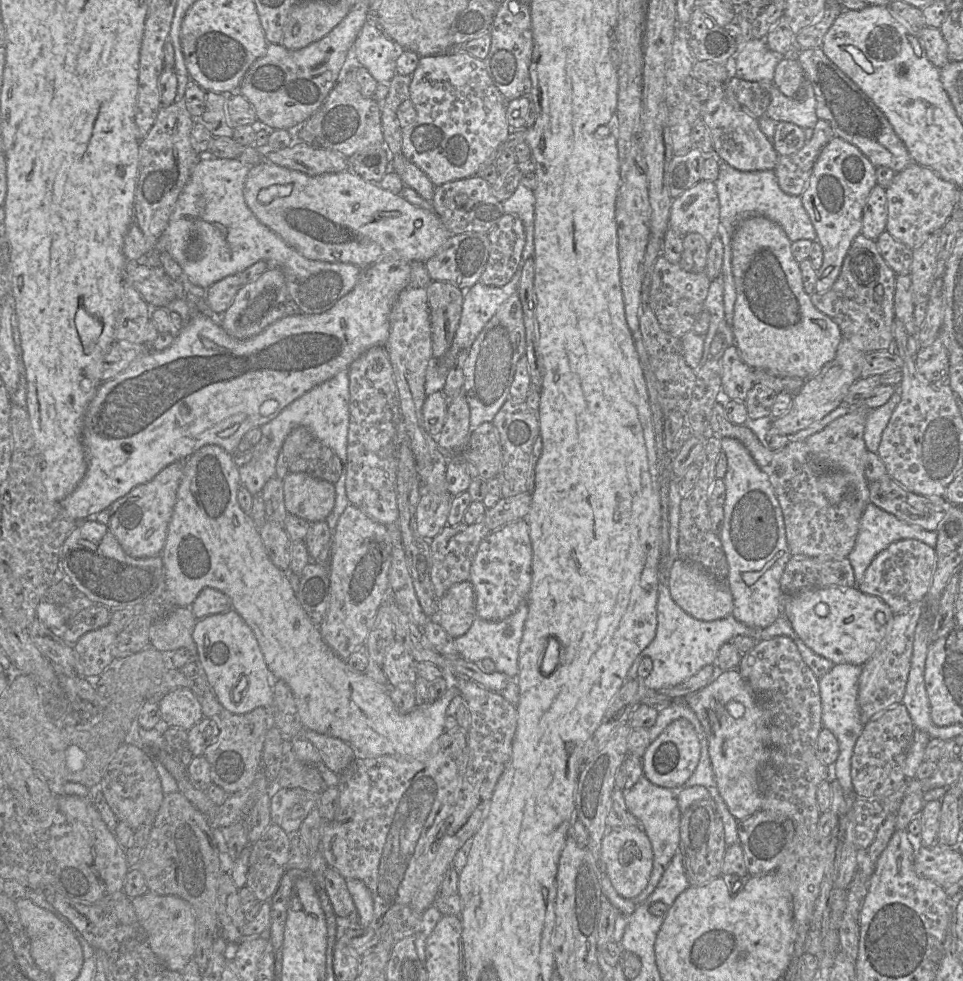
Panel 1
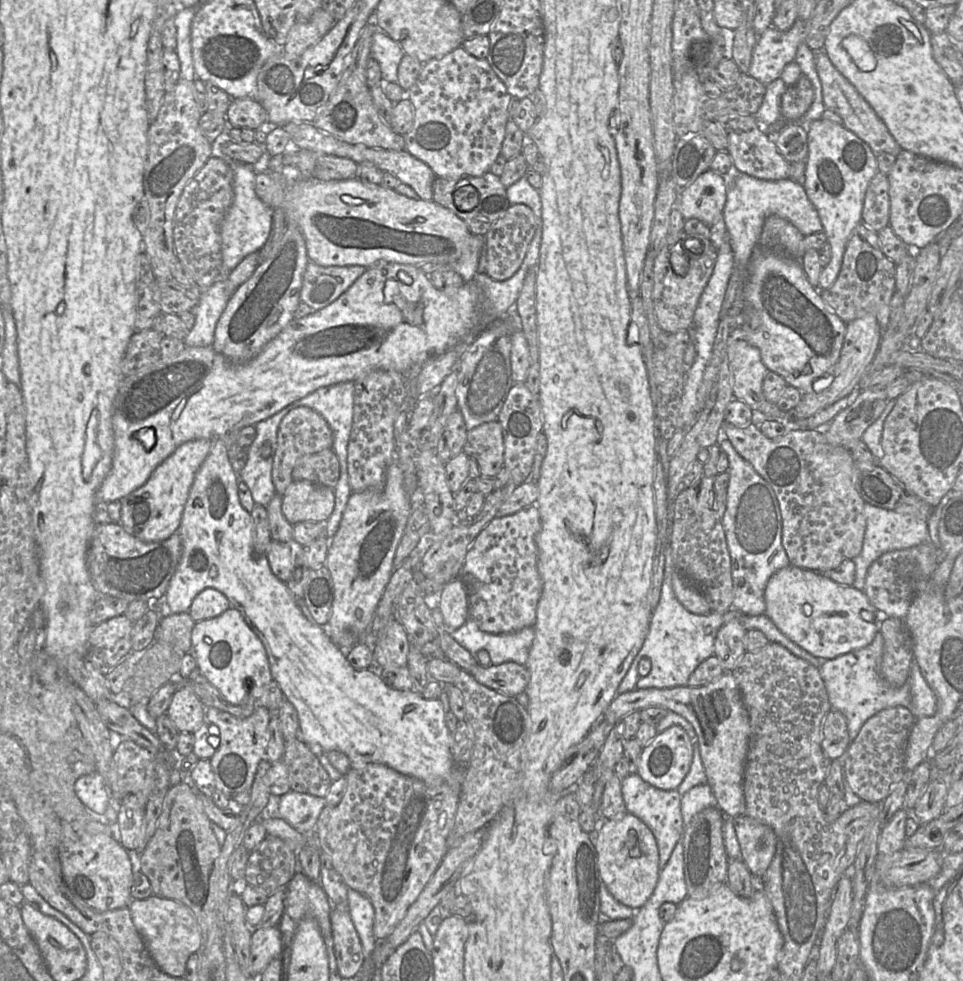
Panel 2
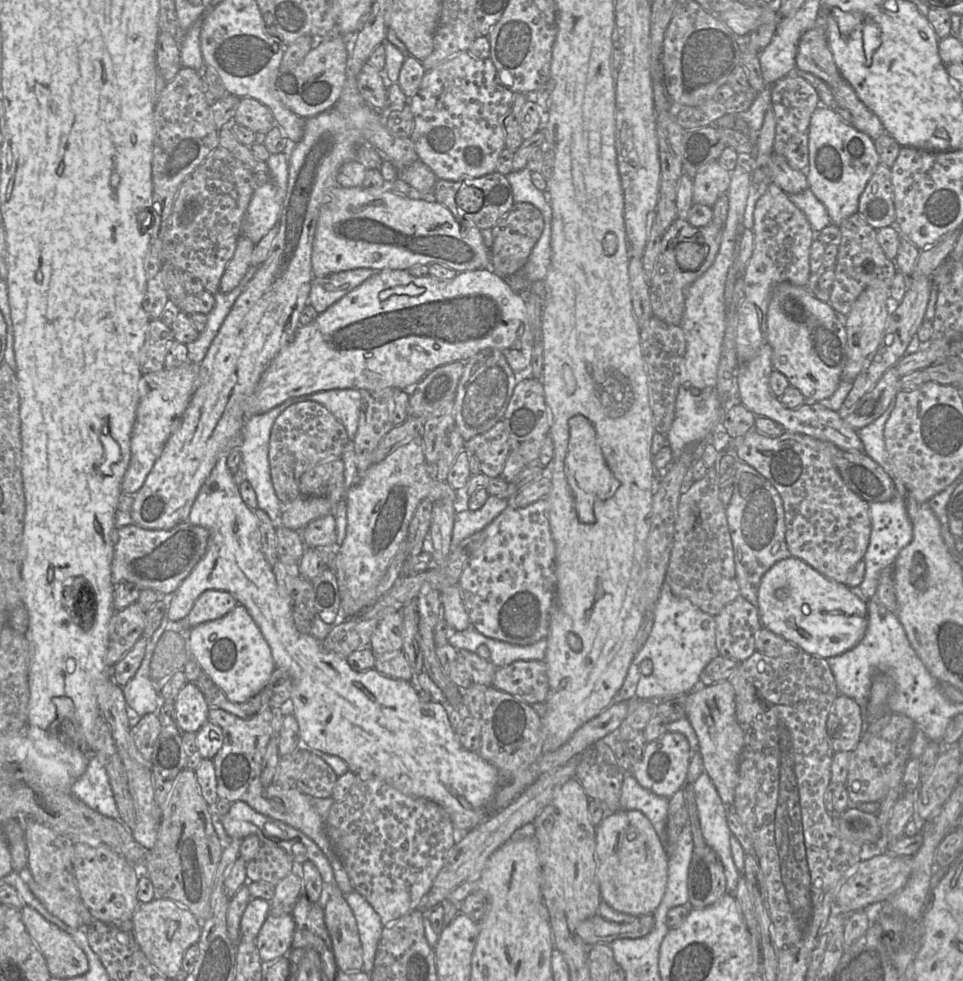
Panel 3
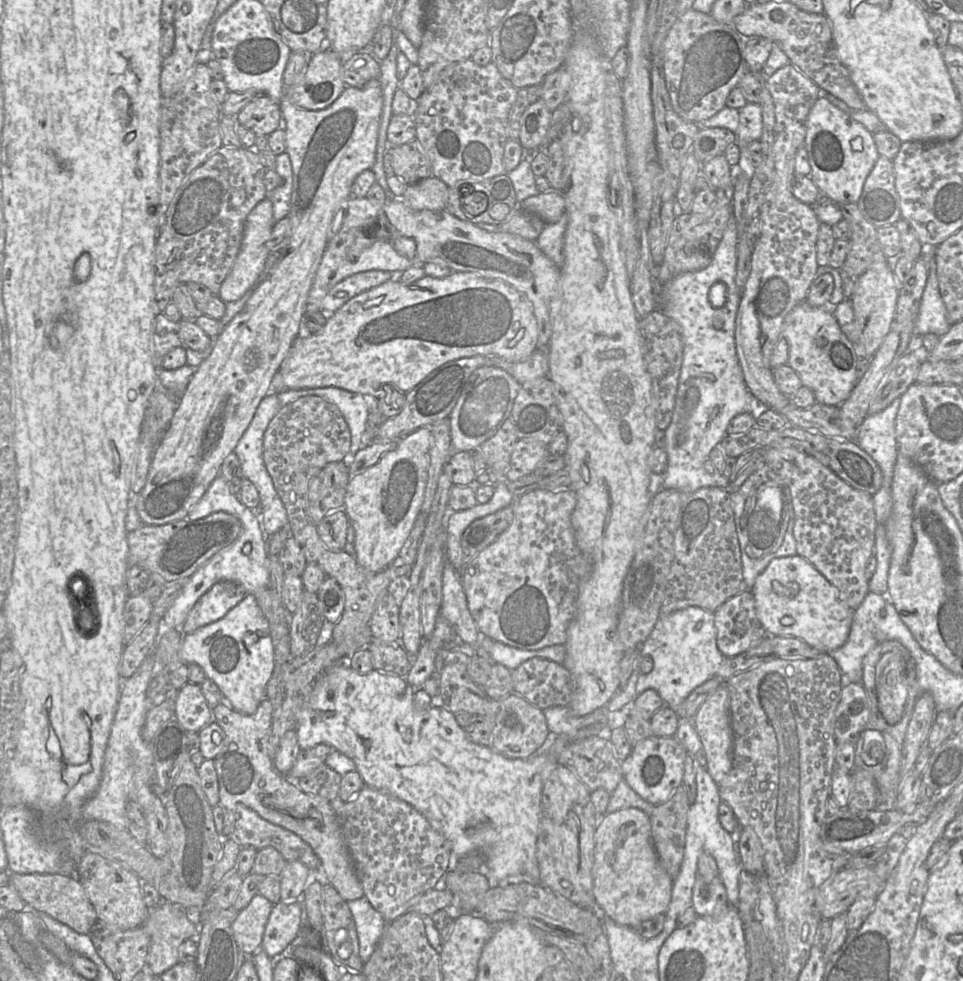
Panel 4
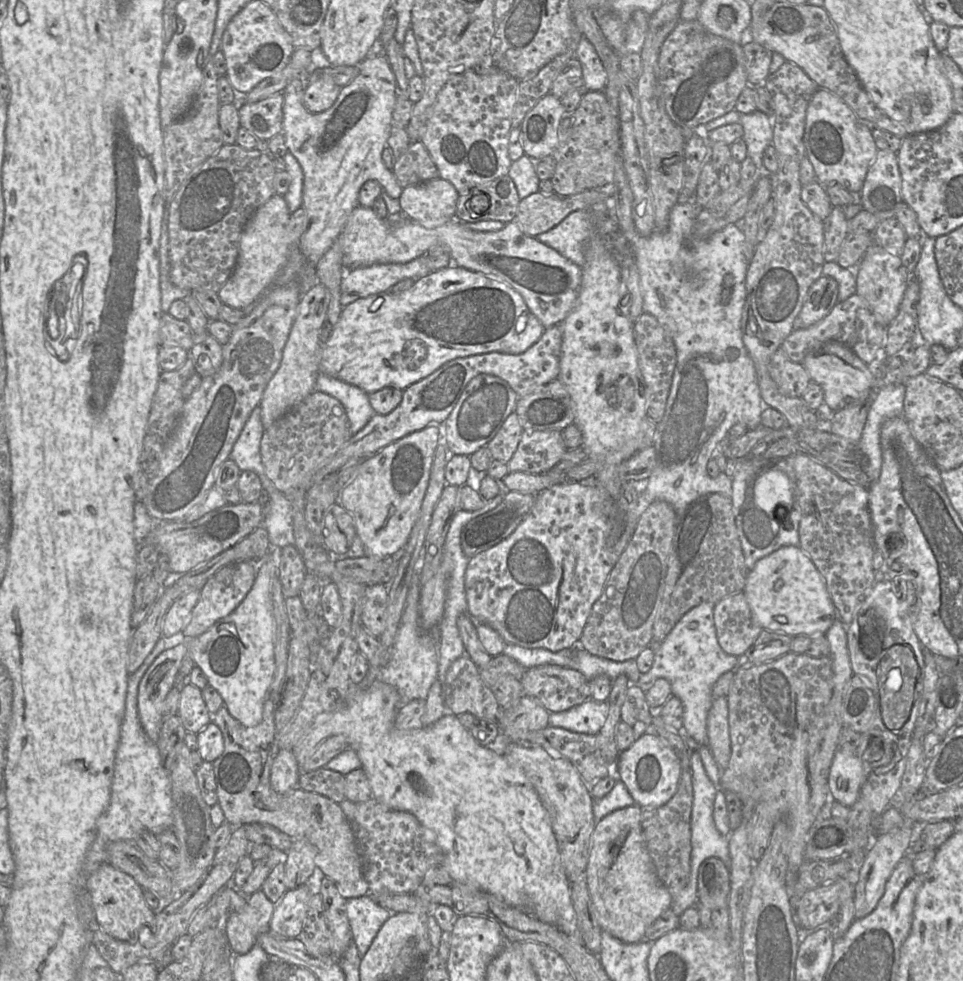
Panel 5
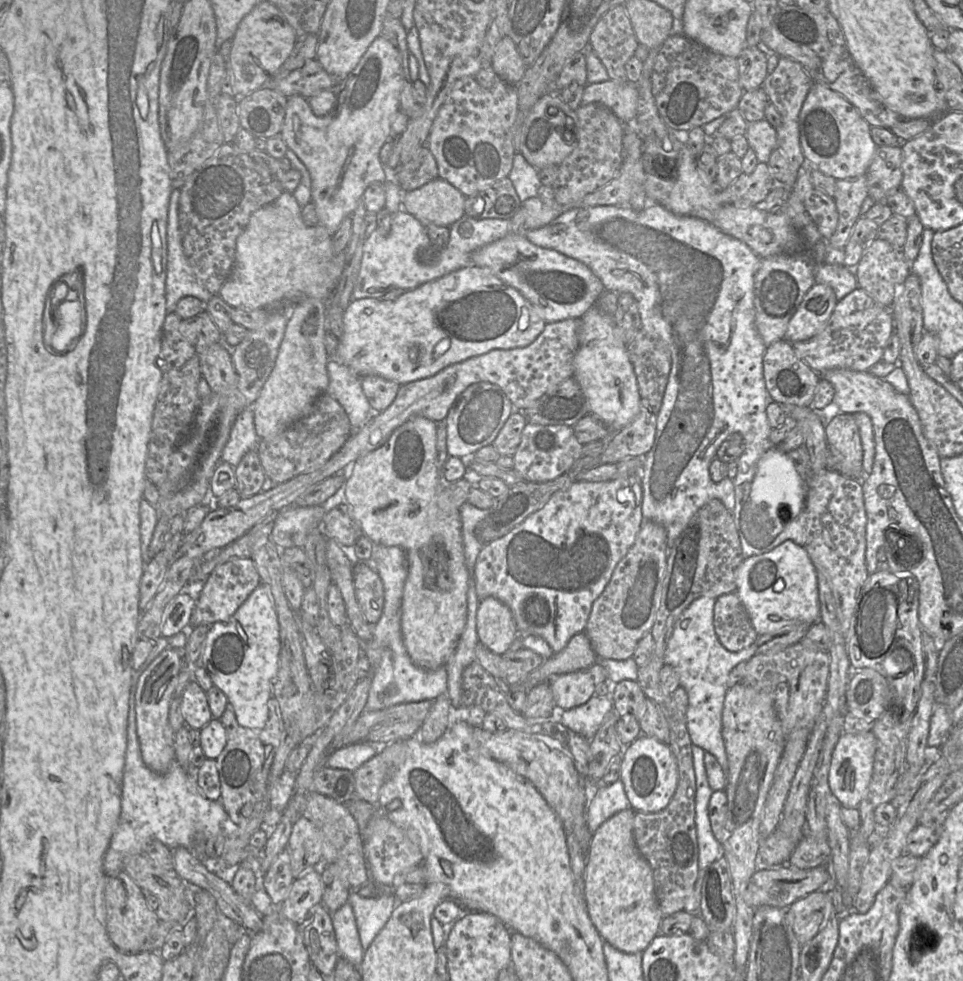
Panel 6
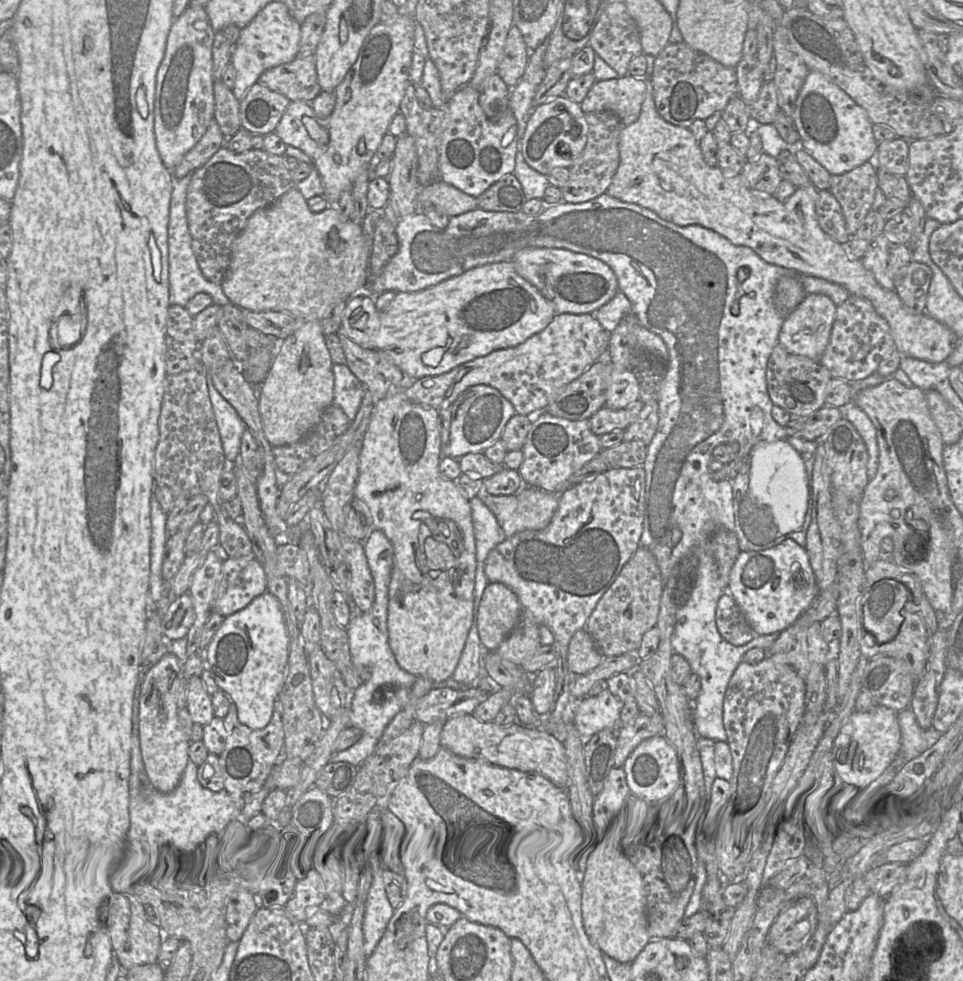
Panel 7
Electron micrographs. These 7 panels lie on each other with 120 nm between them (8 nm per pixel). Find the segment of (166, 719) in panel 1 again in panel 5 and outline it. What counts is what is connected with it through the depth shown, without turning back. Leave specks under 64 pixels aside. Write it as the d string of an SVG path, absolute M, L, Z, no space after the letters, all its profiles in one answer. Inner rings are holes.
M191 683L185 684L181 689L177 714L186 731L196 734L212 721L202 690Z

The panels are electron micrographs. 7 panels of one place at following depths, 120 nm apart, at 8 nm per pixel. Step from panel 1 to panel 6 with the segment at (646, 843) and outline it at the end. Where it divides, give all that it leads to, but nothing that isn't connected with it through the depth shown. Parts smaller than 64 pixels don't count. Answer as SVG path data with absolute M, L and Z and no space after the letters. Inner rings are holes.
M620 811L593 834L588 848L584 895L589 918L601 938L624 953L643 952L659 933L664 917L655 895L653 873L633 838L635 811Z

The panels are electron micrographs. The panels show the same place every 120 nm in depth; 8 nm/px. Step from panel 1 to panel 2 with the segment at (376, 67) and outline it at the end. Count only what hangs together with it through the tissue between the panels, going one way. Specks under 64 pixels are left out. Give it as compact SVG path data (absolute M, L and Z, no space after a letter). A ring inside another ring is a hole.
M383 31L374 32L370 57L379 63L384 81L397 82L397 70L403 56L404 52L397 42Z

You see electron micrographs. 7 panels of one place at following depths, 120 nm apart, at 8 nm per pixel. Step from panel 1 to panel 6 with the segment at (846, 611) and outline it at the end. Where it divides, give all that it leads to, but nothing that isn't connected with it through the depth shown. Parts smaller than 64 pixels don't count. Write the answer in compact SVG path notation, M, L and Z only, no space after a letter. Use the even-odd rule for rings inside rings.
M786 540L773 550L742 561L735 571L736 593L758 636L820 620L817 571L803 546Z

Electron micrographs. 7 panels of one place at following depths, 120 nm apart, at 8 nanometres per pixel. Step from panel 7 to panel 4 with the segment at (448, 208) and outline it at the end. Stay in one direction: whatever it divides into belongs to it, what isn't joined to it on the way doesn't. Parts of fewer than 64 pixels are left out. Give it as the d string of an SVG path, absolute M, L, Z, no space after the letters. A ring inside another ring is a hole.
M432 176L416 184L407 185L402 199L410 208L416 211L445 210L449 187L440 179Z

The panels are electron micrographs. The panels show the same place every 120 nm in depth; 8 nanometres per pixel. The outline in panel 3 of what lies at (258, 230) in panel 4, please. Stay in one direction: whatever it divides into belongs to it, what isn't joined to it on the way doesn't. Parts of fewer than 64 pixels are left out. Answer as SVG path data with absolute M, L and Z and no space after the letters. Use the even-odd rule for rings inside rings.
M240 235L233 257L228 262L220 280L219 291L229 293L242 280L251 265L255 244L246 236Z

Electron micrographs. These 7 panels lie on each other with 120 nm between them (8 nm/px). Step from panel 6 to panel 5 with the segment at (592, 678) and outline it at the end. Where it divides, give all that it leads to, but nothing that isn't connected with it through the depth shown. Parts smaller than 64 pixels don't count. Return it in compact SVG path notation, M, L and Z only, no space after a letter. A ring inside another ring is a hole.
M544 664L527 668L519 681L523 694L536 699L549 713L566 711L591 698L591 681L567 667Z

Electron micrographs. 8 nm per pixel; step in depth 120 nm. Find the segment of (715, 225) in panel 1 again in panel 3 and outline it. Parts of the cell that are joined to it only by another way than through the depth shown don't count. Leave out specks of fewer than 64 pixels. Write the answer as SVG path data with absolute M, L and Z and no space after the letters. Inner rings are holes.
M711 162L702 167L693 177L693 203L714 206L717 199L727 193L731 173L719 162Z

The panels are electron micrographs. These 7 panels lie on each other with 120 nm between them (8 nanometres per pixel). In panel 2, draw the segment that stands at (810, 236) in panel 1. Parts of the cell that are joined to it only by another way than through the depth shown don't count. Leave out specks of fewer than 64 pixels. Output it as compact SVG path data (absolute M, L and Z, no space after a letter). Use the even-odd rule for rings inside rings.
M731 169L723 176L727 182L727 199L723 218L734 254L734 270L743 271L746 277L748 264L754 249L758 246L767 217L776 215L789 221L803 236L823 231L818 212L802 184L791 179L762 180L736 169Z

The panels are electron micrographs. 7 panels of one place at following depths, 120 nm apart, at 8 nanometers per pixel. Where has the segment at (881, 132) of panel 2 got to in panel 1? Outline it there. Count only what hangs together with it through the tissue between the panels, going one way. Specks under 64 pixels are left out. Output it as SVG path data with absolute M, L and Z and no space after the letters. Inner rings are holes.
M822 48L800 50L797 61L814 89L816 115L827 121L834 133L856 146L874 166L887 166L899 172L913 162L905 145L886 116L823 52Z

